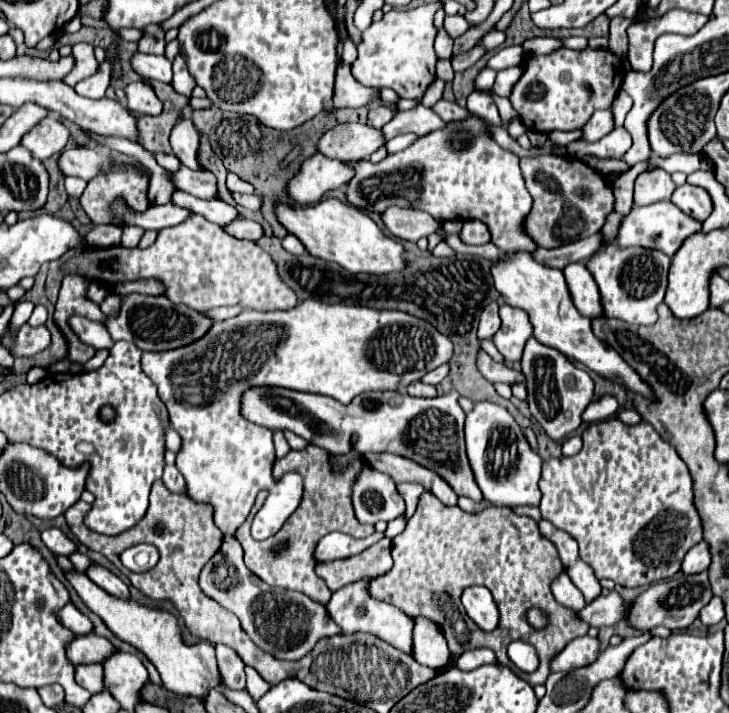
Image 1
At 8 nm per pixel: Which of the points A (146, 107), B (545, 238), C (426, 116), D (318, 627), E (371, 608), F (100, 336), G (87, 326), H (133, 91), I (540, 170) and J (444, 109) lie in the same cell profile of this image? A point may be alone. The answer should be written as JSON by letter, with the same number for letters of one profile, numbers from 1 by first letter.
{"A":1,"B":2,"C":3,"D":4,"E":5,"F":6,"G":6,"H":1,"I":2,"J":7}

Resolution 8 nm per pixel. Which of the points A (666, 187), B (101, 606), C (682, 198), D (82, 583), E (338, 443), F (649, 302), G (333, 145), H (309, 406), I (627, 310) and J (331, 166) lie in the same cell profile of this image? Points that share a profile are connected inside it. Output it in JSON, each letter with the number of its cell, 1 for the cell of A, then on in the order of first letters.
{"A":1,"B":2,"C":3,"D":2,"E":4,"F":5,"G":6,"H":4,"I":5,"J":7}

